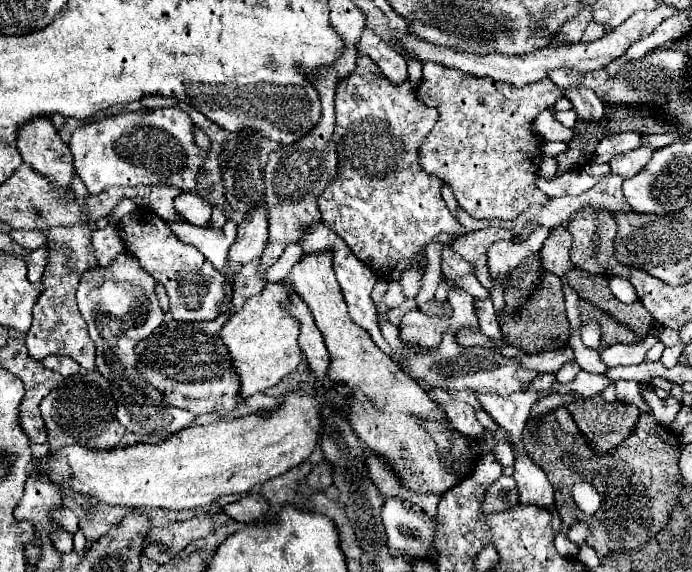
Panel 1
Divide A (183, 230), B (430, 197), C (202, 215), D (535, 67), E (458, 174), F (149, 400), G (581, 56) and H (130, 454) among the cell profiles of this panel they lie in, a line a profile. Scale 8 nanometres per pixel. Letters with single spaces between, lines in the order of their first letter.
A
B
C
D G
E
F
H

